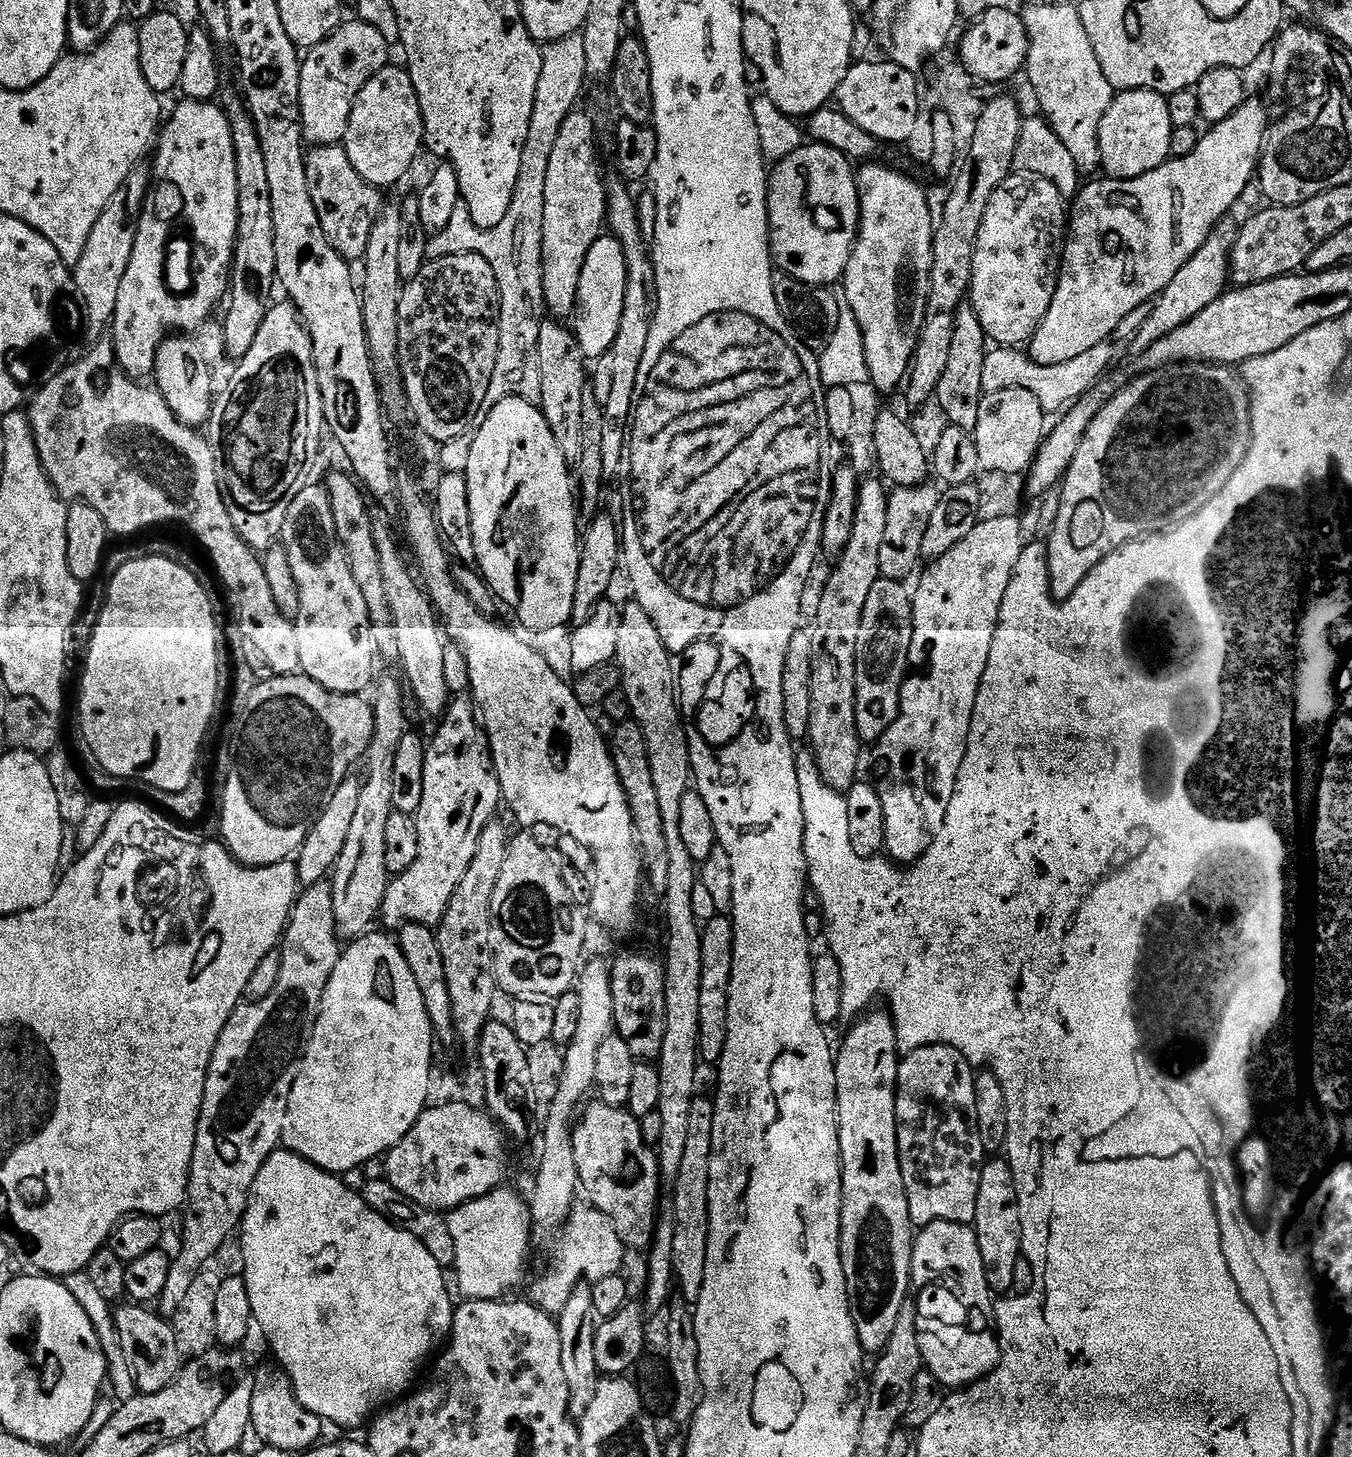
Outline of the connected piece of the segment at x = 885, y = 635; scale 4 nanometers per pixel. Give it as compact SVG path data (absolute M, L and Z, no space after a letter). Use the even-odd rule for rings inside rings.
M878 579L870 589L870 596L862 610L861 629L856 643L856 729L865 745L875 745L894 726L900 716L899 694L904 678L910 669L908 666L908 647L912 645L912 596L898 580Z

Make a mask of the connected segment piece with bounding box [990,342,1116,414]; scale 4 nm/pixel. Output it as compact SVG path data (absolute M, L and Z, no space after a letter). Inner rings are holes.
M1105 342L1094 346L1091 350L1086 350L1086 354L1078 354L1078 358L1070 358L1070 362L1058 362L1058 366L1042 366L1034 362L1027 351L1017 350L1012 346L1004 346L996 353L991 353L990 360L1004 367L1004 388L1021 388L1030 390L1034 398L1042 406L1045 414L1060 414L1069 406L1081 400L1094 385L1105 375L1104 372L1112 364L1116 352L1111 348L1111 343ZM1024 351L1024 352L1020 352Z

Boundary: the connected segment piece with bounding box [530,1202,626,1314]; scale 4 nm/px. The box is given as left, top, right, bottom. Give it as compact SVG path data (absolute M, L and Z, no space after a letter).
M584 1202L577 1203L569 1212L559 1240L560 1249L556 1252L552 1269L533 1286L530 1295L531 1303L549 1314L559 1314L563 1310L572 1288L581 1281L595 1282L617 1275L626 1255L624 1243L612 1228L612 1223L598 1209Z

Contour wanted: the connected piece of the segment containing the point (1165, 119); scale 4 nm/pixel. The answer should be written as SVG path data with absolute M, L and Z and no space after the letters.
M1149 88L1120 92L1115 99L1120 104L1120 180L1138 178L1170 159L1168 151L1174 148L1174 112L1168 109L1169 97Z

